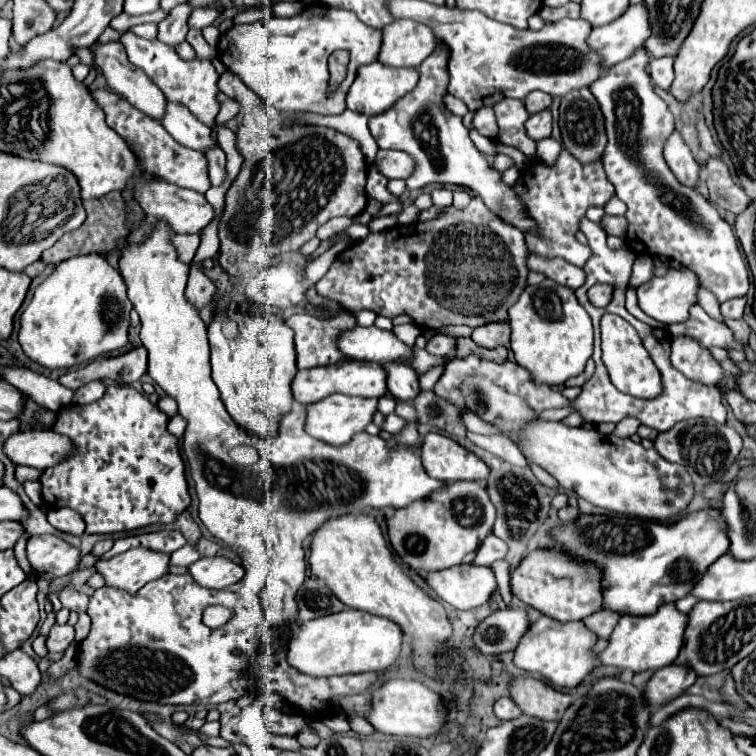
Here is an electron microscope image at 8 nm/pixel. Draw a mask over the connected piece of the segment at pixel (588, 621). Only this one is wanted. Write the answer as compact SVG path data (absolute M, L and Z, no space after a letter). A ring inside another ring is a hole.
M600 610L600 612L594 612L592 616L584 618L584 624L598 636L598 638L608 638L610 632L614 630L614 624L618 622L618 612L606 612L606 610Z

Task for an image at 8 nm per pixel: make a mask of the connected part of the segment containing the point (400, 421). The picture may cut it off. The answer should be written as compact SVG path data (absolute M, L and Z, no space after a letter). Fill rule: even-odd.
M388 414L382 430L396 434L396 432L402 432L404 426L406 426L406 420L404 420L404 418L400 418L400 416L396 416L396 414Z

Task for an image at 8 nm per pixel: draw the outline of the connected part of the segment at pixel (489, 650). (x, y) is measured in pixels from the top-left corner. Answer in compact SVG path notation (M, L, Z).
M516 608L496 610L476 626L472 642L474 648L482 654L502 654L516 648L526 628L528 628L528 618L524 610Z

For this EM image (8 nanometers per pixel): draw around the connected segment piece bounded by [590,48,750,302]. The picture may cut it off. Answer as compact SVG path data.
M642 48L628 60L608 68L590 84L590 92L604 114L608 136L602 164L608 180L616 188L616 196L628 206L626 242L636 254L678 260L696 272L702 286L714 292L720 302L742 296L750 288L750 274L732 226L722 220L714 204L700 192L682 186L664 160L662 152L670 132L674 132L674 116L652 88L646 72L648 60L648 52Z

